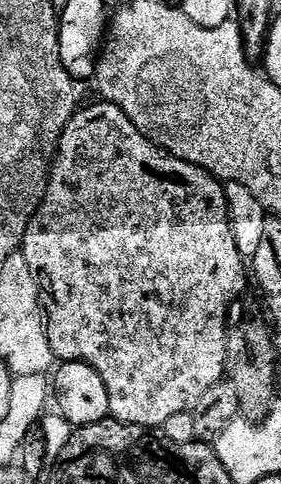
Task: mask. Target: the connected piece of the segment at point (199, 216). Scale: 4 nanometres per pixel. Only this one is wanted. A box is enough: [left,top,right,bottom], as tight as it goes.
[23,101,247,429]

